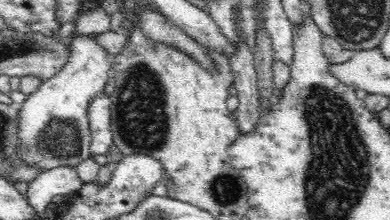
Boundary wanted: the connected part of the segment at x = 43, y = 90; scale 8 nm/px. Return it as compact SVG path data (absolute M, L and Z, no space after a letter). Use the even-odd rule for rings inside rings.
M76 37L69 47L73 51L71 62L57 76L42 80L39 91L30 94L19 110L18 137L21 147L18 156L36 175L44 169L52 169L52 165L76 167L78 159L90 159L88 106L90 100L104 90L108 79L104 75L108 52L92 38Z

